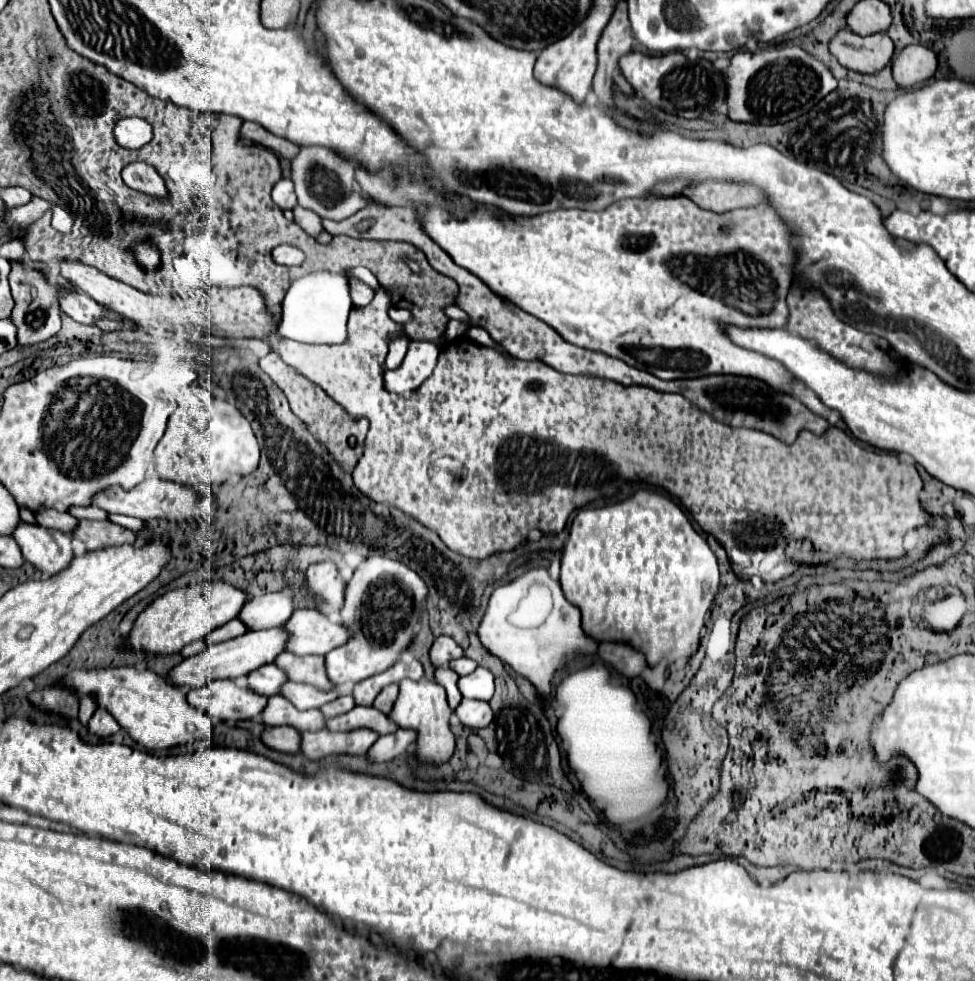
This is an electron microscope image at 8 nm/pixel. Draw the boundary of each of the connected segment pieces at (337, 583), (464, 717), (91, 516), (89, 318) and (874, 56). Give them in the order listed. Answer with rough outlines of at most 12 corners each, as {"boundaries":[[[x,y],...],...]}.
{"boundaries":[[[333,562],[307,568],[305,602],[291,594],[295,610],[333,616],[343,606],[345,584]],[[461,700],[455,708],[463,726],[485,728],[493,720],[491,706]],[[97,506],[71,508],[77,520],[109,520]],[[59,292],[59,308],[81,324],[111,314],[83,292]],[[841,30],[829,50],[841,66],[875,74],[895,46],[887,34]]]}

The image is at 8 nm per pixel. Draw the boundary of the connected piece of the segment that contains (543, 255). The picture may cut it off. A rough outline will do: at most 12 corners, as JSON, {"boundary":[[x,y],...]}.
{"boundary":[[687,196],[425,232],[567,342],[661,380],[781,362],[789,230]]}

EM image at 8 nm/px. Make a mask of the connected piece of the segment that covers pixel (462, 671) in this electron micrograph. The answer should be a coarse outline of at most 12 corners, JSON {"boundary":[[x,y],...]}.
{"boundary":[[457,658],[451,668],[459,674],[471,674],[477,668],[475,660]]}

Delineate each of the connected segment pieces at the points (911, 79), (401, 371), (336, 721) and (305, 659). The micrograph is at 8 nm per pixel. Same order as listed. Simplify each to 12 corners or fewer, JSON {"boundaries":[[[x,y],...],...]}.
{"boundaries":[[[907,46],[893,60],[899,88],[929,80],[937,54]],[[409,342],[403,364],[385,370],[385,390],[403,394],[435,370],[441,348]],[[373,706],[327,720],[325,728],[349,732],[357,728],[393,734],[397,726]],[[279,654],[287,680],[331,690],[323,656]]]}

